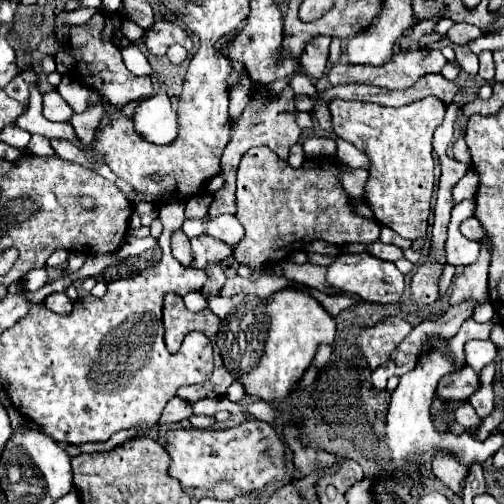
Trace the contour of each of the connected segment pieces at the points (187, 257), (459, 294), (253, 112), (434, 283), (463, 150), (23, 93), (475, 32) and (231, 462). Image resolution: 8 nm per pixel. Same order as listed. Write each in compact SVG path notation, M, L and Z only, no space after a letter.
M178 230L172 234L172 254L182 266L192 266L192 248L190 248L190 238Z
M488 238L482 240L482 252L478 260L466 266L454 280L450 292L450 306L458 306L466 300L474 300L476 306L486 302L488 296L488 264L490 264L490 244Z
M287 86L278 96L264 96L262 92L254 92L250 96L248 106L244 108L242 116L232 124L230 132L230 142L224 148L220 166L222 166L222 176L226 178L226 184L222 190L214 192L214 202L210 206L208 216L220 216L220 214L234 214L236 212L236 202L234 202L234 192L236 192L236 168L240 164L240 158L244 152L252 146L268 146L272 152L276 152L282 160L288 158L290 148L300 140L300 128L296 126L296 108L294 108L294 92Z
M428 256L428 260L424 260L418 266L416 274L412 276L410 290L412 290L414 300L422 304L432 304L434 300L438 300L440 276L442 276L442 264L436 262L432 256Z
M462 138L454 142L454 146L452 146L452 152L454 152L454 158L456 158L458 162L462 162L466 168L472 168L470 150L468 150L468 146L466 146L466 142L464 142Z
M32 70L32 72L22 72L22 74L18 74L8 86L4 86L4 92L6 92L10 98L22 102L22 104L28 104L28 86L30 86L32 82L36 84L36 72L34 72L34 70Z
M456 24L456 26L452 26L452 30L448 30L446 36L448 36L454 44L464 46L468 40L478 38L480 34L484 34L484 32L480 32L480 28L476 28L476 26L470 26L470 24Z
M244 420L238 426L222 428L222 430L212 430L212 428L206 428L206 430L196 430L196 428L182 430L182 428L178 428L178 430L170 430L166 434L166 444L168 444L166 450L172 456L172 466L168 468L168 474L172 478L176 478L188 490L198 488L198 490L210 492L212 488L216 488L216 484L228 482L228 484L232 484L236 488L242 488L242 498L248 498L254 492L268 488L270 484L288 482L288 480L296 478L296 472L286 462L286 444L276 434L272 424L268 424L268 422Z

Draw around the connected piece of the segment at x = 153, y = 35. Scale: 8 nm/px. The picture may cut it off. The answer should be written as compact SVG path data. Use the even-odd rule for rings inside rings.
M164 20L158 22L158 24L154 24L152 30L146 32L144 40L146 40L148 50L150 50L154 56L158 56L158 48L160 48L160 50L166 50L166 48L170 48L172 44L184 46L188 52L192 50L192 40L190 40L190 36L188 36L182 28L178 28L176 24L170 24L170 22L164 22Z

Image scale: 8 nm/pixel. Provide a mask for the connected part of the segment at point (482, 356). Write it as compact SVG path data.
M470 340L464 346L464 352L466 352L466 364L472 366L476 374L480 374L480 370L494 360L496 346L490 340Z

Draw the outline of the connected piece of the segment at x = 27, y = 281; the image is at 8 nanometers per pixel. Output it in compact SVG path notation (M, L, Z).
M44 266L44 268L40 268L40 270L30 270L30 272L26 274L26 278L24 278L24 288L26 288L26 290L38 290L38 288L42 288L46 282L48 282L48 270L46 270L46 266Z

